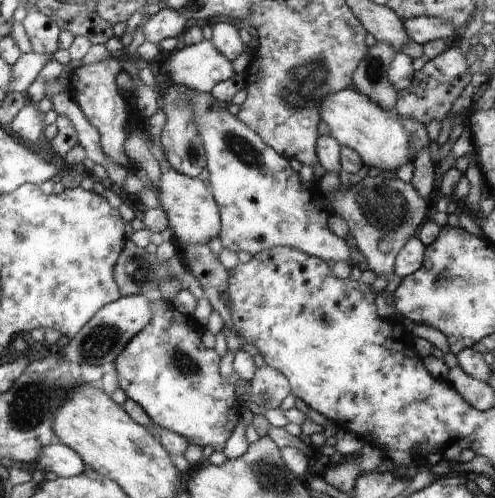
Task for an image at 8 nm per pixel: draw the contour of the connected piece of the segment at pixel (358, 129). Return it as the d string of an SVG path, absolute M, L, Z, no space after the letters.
M355 88L332 92L322 99L321 116L322 121L329 126L334 140L340 146L352 148L362 158L364 164L370 167L397 172L404 164L414 160L412 138L398 117L382 110Z

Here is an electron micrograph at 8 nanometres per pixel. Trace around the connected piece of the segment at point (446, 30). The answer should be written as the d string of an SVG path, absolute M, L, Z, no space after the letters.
M416 17L402 20L409 41L424 44L433 43L434 40L445 41L458 34L458 30L449 21L433 17Z

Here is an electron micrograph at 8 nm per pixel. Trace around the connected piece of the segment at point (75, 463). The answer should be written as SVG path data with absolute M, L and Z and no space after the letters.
M57 440L45 448L37 461L40 463L40 468L54 472L58 477L76 477L85 470L82 458L70 446L65 446Z

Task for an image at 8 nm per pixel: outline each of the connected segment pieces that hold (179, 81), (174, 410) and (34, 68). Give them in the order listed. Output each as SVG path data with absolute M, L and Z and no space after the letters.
M204 39L193 46L178 44L178 52L172 52L155 71L169 83L206 93L235 75L230 60Z
M161 300L161 306L157 308L153 322L125 348L125 351L117 357L114 364L116 366L119 388L124 390L128 399L136 402L136 404L146 412L146 415L158 424L158 426L182 436L188 444L196 444L196 446L202 448L211 446L214 452L223 451L225 443L228 441L228 438L230 438L230 434L232 434L232 428L235 428L236 424L238 424L238 412L240 410L236 408L236 396L234 396L234 380L238 377L236 374L232 374L226 382L222 380L222 376L220 376L220 372L218 372L218 368L220 368L220 356L218 356L214 350L210 350L210 348L206 348L206 346L202 344L202 340L200 340L200 330L194 330L194 328L190 326L188 316L180 314L172 304L162 302Z
M33 51L29 54L21 54L16 64L11 66L12 80L6 91L24 92L36 81L47 62L48 56L44 54L37 54Z

